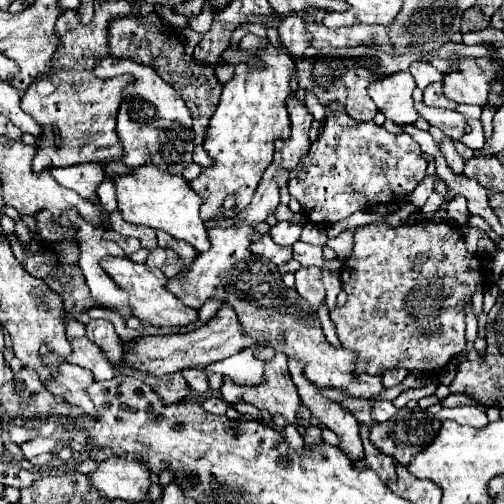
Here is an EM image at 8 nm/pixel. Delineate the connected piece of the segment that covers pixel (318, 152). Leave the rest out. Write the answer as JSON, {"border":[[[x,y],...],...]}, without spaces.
{"border":[[[349,114],[329,116],[309,154],[291,174],[289,194],[303,206],[313,224],[329,226],[357,210],[389,204],[409,196],[425,178],[427,162],[409,134],[391,134],[375,122],[357,122]]]}

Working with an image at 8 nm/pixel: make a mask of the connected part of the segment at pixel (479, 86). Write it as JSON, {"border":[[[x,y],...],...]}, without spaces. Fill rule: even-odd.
{"border":[[[461,56],[459,68],[443,76],[443,94],[457,104],[485,106],[495,64],[487,56]]]}

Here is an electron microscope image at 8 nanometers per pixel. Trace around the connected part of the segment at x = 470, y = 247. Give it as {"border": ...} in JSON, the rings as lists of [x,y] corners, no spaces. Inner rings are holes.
{"border":[[[471,226],[471,228],[469,228],[469,234],[467,234],[467,238],[465,238],[467,252],[469,252],[471,256],[475,256],[475,252],[477,252],[477,242],[479,242],[479,238],[481,238],[481,232]]]}

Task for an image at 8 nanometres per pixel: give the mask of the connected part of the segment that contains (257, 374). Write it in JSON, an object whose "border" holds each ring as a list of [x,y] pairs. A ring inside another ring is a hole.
{"border":[[[245,348],[243,352],[215,362],[209,366],[211,372],[229,376],[237,384],[259,384],[263,382],[263,362],[253,356],[253,348]]]}

